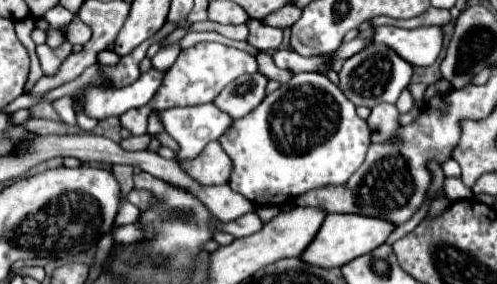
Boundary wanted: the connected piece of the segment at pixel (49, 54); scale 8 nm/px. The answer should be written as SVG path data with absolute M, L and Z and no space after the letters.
M65 41L59 48L48 48L48 45L42 44L36 46L36 53L40 60L44 75L50 76L57 73L60 65L72 51L72 45Z

